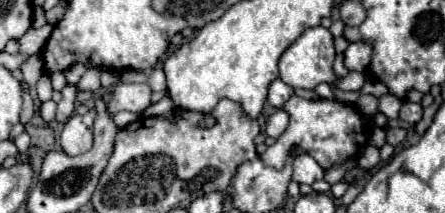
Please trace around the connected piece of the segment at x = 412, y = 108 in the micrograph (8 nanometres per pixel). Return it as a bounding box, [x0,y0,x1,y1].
[399,101,423,125]

